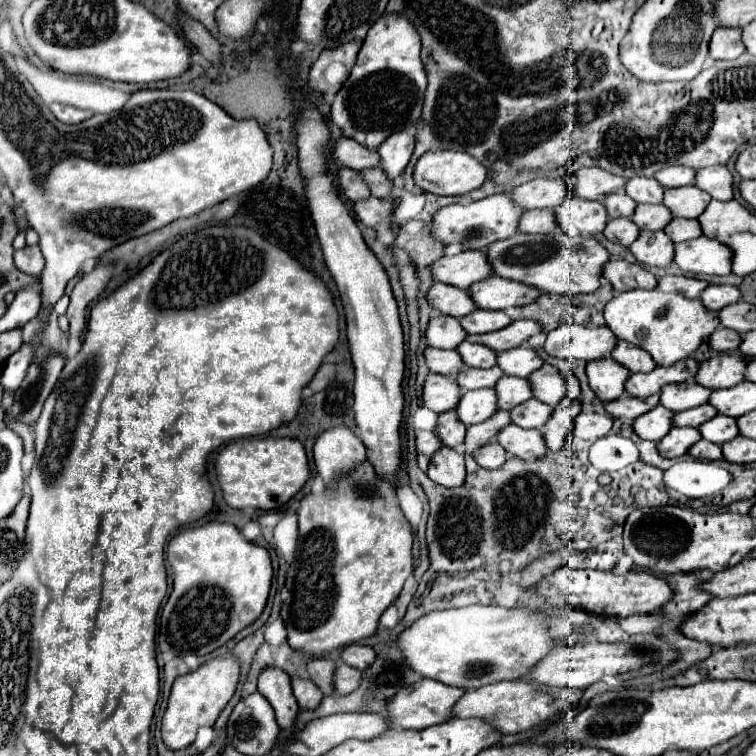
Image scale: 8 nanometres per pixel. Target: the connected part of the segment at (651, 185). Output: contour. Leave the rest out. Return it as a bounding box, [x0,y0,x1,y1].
[625,178,663,204]

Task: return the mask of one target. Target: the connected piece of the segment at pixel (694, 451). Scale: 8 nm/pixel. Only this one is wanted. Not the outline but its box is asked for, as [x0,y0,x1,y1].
[689,440,721,460]

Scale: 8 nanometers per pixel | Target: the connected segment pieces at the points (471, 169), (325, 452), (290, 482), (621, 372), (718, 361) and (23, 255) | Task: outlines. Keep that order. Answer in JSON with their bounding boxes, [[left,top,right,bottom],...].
[[413,150,487,196],[313,424,365,484],[215,438,309,510],[587,358,627,402],[695,354,747,390],[15,246,45,276]]

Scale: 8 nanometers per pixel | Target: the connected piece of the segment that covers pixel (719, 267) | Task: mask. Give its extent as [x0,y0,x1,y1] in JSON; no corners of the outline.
[673,236,731,276]

